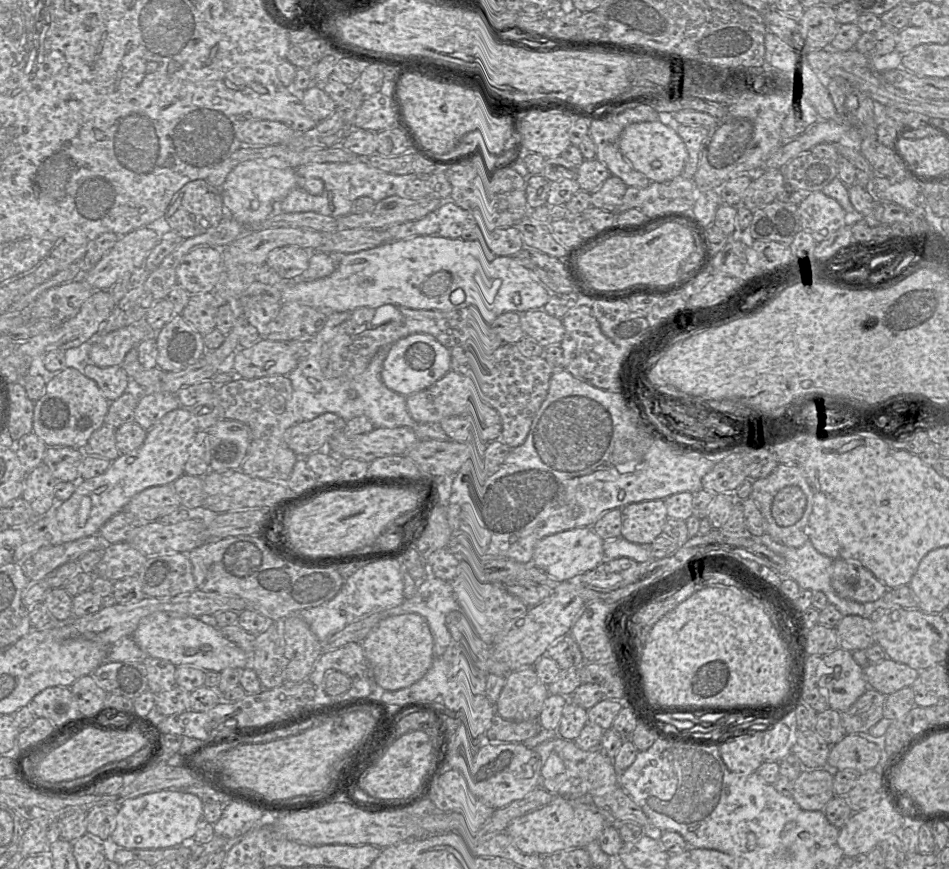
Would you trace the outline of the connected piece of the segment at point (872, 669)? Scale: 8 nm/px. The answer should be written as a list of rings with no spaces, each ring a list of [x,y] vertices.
[[[889,658],[863,669],[868,687],[886,696],[905,687],[911,687],[920,673]]]

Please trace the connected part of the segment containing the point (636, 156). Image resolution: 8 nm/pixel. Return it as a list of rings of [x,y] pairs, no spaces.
[[[660,120],[628,125],[620,135],[619,149],[632,167],[651,182],[666,182],[680,176],[688,159],[682,138]]]

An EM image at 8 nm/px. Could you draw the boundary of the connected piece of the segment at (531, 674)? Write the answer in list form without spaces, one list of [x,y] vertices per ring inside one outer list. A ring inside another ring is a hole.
[[[523,667],[505,677],[505,685],[496,701],[496,715],[504,719],[537,720],[549,696],[548,687],[538,677],[534,667]]]

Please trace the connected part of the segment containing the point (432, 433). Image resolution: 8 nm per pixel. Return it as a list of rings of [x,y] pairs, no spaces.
[[[351,312],[330,313],[324,328],[315,337],[311,352],[305,357],[300,358],[297,366],[287,375],[293,387],[292,401],[295,406],[295,421],[312,420],[324,413],[336,414],[345,421],[349,421],[360,416],[365,416],[373,423],[375,428],[392,429],[398,427],[408,427],[411,428],[421,439],[455,441],[454,439],[451,439],[445,431],[442,431],[439,426],[434,424],[421,424],[413,420],[407,411],[406,397],[388,389],[384,385],[380,379],[380,370],[384,360],[384,352],[381,357],[374,358],[364,372],[356,376],[354,379],[328,378],[324,375],[320,365],[320,356],[322,355],[327,343],[329,343],[333,328],[339,324],[341,325],[344,321],[350,318],[350,315]]]

